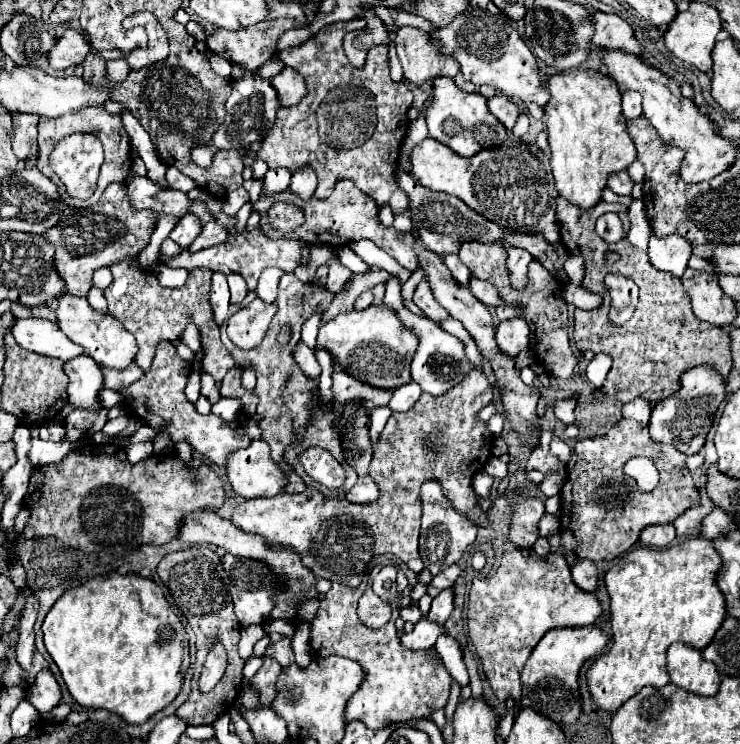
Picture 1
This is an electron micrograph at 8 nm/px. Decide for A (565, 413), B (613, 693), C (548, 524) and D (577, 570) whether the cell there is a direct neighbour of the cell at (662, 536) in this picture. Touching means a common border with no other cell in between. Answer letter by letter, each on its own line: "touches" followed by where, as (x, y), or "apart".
A: apart
B: touches (655, 548)
C: apart
D: apart

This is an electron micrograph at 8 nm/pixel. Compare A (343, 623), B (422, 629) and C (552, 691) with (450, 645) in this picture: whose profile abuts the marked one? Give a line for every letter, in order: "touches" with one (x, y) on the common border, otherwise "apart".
A: touches (445, 668)
B: touches (437, 638)
C: apart

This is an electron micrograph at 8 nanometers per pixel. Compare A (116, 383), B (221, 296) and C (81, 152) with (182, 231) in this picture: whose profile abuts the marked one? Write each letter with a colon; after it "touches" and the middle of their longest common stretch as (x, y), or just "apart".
A: apart
B: apart
C: apart

